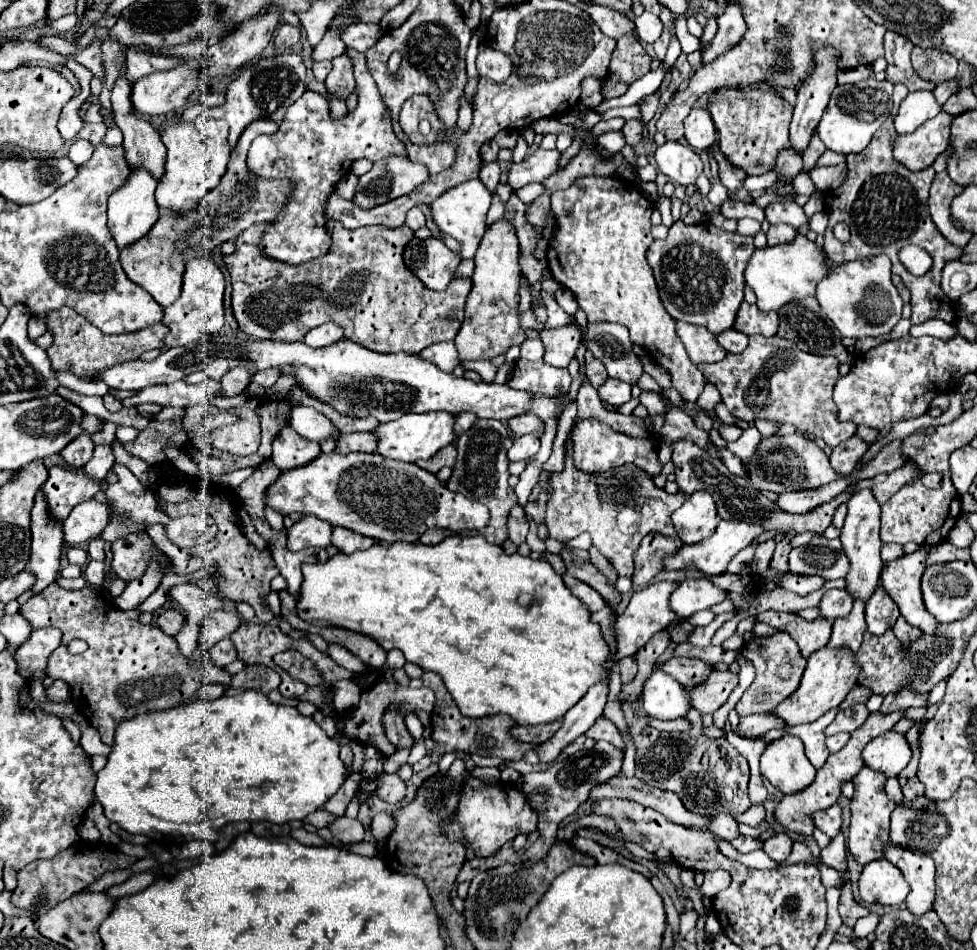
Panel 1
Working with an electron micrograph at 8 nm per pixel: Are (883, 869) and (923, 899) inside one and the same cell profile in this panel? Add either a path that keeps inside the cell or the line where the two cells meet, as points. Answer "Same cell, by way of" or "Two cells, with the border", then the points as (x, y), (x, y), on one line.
Two cells, with the border (884, 857), (884, 859), (889, 860), (891, 864), (894, 864), (901, 871), (904, 879), (908, 882), (908, 887), (910, 887), (909, 895), (903, 907)

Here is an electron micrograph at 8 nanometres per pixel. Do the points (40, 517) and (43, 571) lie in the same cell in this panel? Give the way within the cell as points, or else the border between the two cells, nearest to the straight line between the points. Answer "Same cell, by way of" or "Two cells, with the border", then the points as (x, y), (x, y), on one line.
Same cell, by way of (46, 566)

